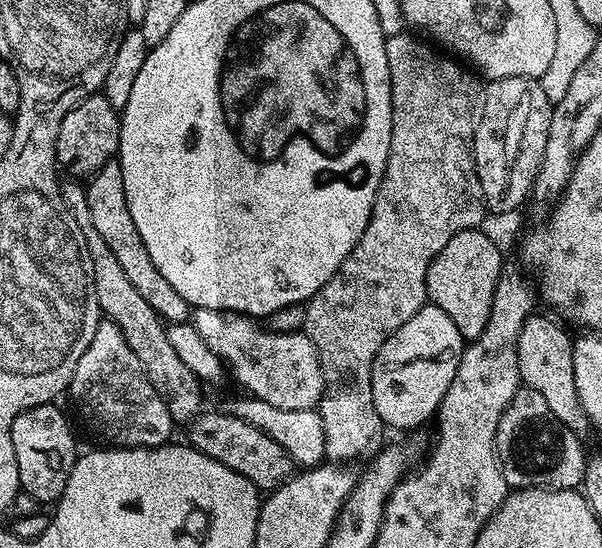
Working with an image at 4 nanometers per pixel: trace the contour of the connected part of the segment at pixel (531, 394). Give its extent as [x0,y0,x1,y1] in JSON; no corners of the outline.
[496,385,586,491]

